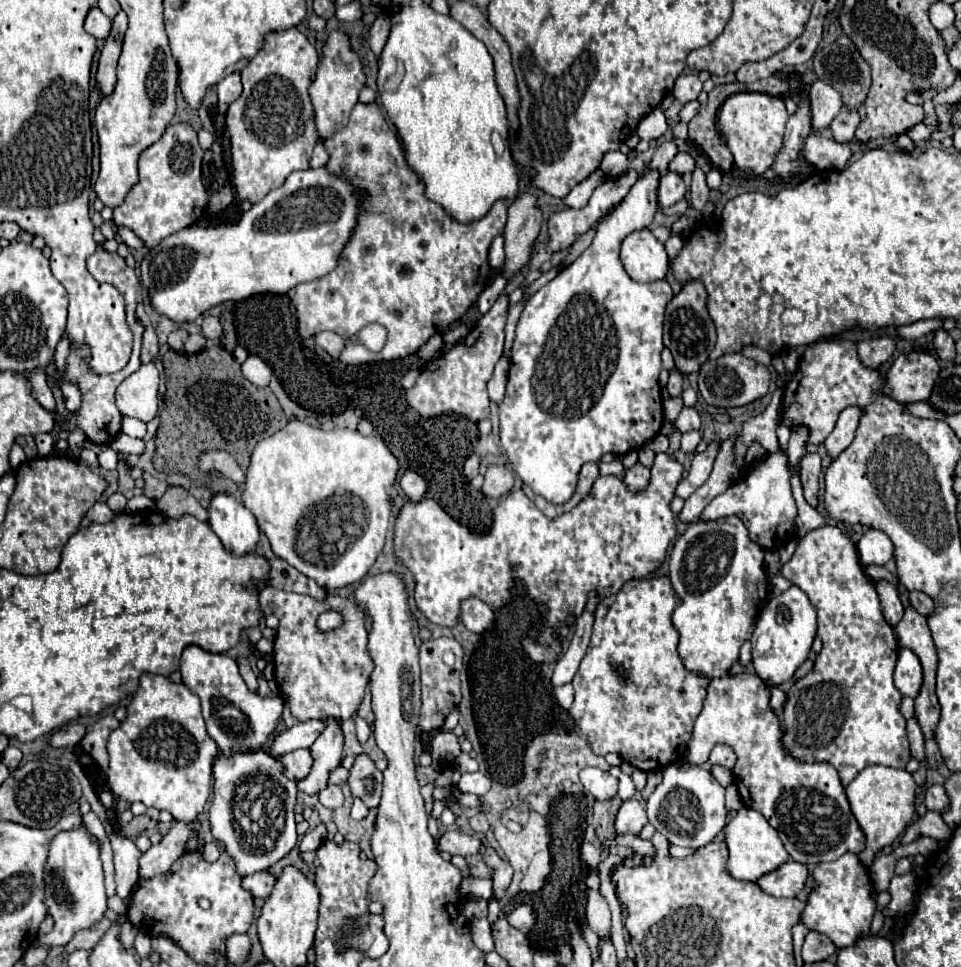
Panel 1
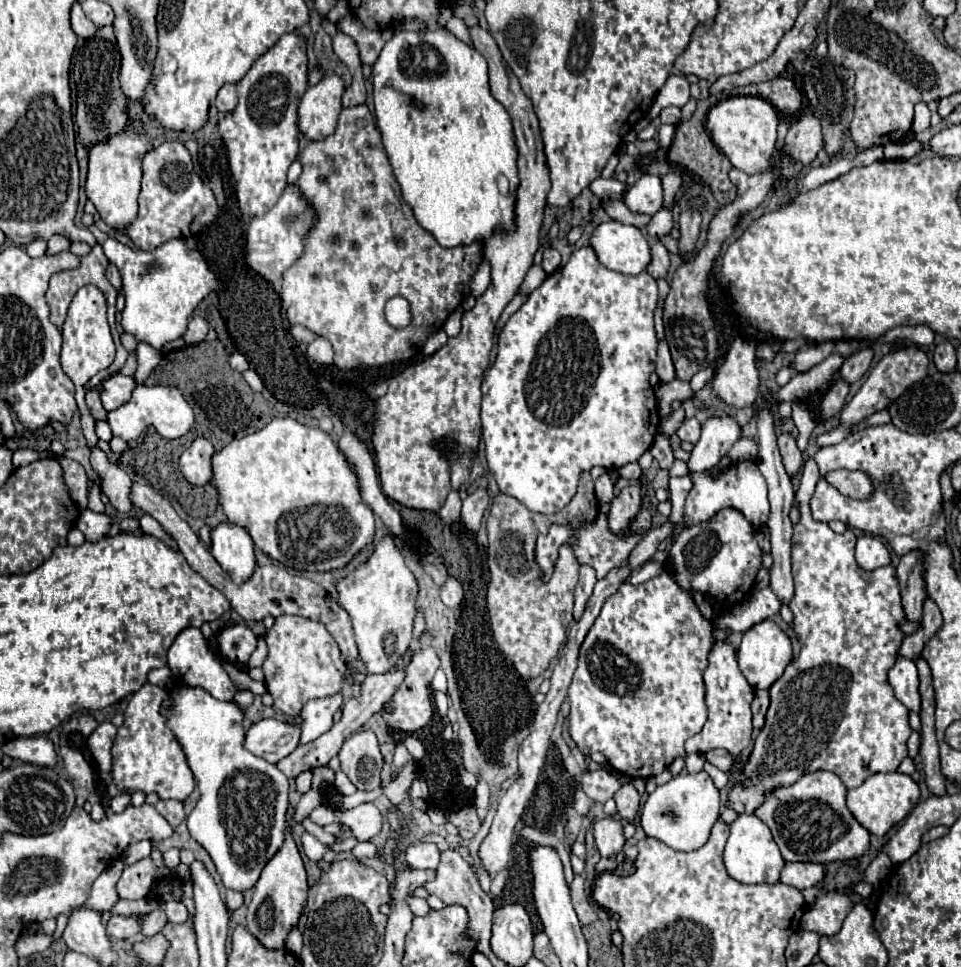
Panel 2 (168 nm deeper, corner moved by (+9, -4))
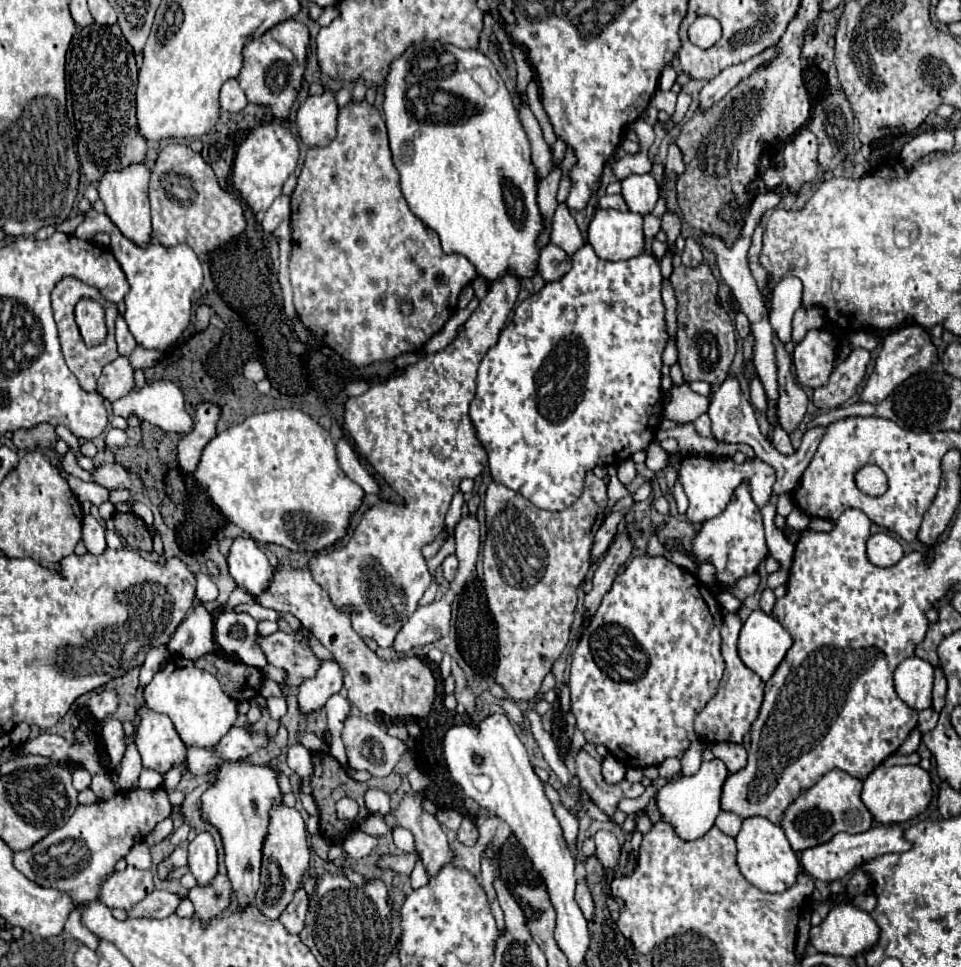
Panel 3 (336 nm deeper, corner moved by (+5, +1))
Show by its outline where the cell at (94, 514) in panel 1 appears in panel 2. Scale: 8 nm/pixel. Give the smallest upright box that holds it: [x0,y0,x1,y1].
[76,508,114,542]

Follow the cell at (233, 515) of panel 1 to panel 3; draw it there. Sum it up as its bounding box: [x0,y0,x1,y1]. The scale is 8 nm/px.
[228,537,274,597]

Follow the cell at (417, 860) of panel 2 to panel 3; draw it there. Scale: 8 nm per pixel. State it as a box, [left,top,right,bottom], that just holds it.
[376,853,416,875]

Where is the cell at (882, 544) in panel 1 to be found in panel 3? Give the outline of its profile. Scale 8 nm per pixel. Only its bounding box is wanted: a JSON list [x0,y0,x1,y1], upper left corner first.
[868,533,902,567]

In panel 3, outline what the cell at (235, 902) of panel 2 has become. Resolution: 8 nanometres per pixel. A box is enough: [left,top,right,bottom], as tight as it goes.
[188,873,230,919]

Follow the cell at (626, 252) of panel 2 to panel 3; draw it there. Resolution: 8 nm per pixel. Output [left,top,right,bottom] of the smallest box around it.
[588,209,644,261]

